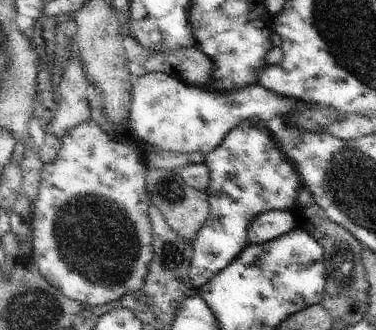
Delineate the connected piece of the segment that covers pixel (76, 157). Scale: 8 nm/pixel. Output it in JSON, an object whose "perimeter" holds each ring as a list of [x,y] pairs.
{"perimeter":[[[93,120],[83,121],[65,133],[57,157],[40,173],[38,194],[27,217],[33,237],[30,260],[47,283],[67,297],[95,307],[143,287],[153,259],[146,168],[137,151],[111,141]]]}

